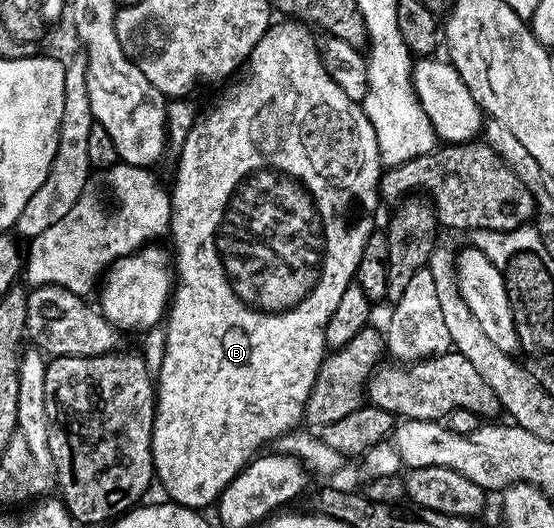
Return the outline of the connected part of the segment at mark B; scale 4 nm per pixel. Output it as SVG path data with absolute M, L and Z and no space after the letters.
M281 20L281 23L270 25L262 39L251 51L248 61L243 66L242 78L234 77L229 87L221 94L221 99L202 113L194 122L187 140L179 148L181 159L177 162L177 175L171 185L171 201L173 211L169 221L169 234L173 238L175 254L175 289L171 294L171 305L167 311L165 330L165 355L161 358L161 371L155 374L155 409L153 411L153 472L156 481L166 490L168 501L176 502L178 506L190 508L212 507L221 494L235 480L235 476L246 464L253 461L266 449L268 444L276 443L284 434L296 431L302 425L305 416L305 401L311 396L312 386L316 382L316 374L320 364L327 355L324 330L331 318L335 307L343 294L317 294L307 292L307 288L297 288L297 294L233 294L235 278L227 266L225 254L217 250L217 242L221 238L237 240L247 246L247 252L235 252L241 258L253 258L257 264L271 266L287 266L289 270L307 270L315 284L309 290L317 290L317 286L351 286L354 285L359 256L363 256L363 244L367 244L370 234L374 233L373 213L379 203L379 187L383 167L379 156L379 140L375 140L375 128L371 128L371 120L367 120L364 105L352 102L331 80L325 70L322 51L319 42L313 39L314 31L306 23L296 20Z

